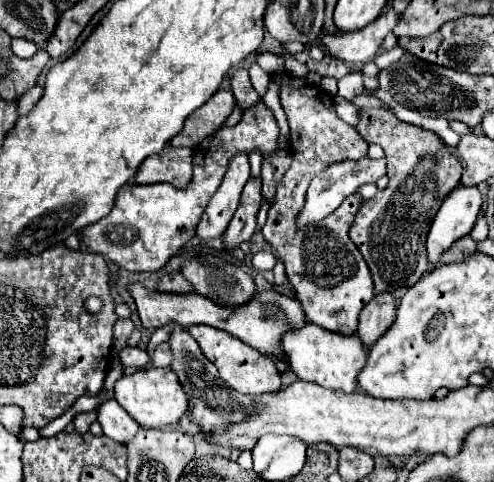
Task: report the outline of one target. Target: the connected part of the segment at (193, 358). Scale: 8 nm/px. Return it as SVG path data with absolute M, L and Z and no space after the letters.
M173 324L173 336L169 340L169 346L173 350L173 372L177 374L183 390L187 392L189 398L189 416L191 422L207 434L207 430L219 428L219 426L229 426L231 424L239 424L243 422L243 418L247 418L247 414L251 414L251 406L255 404L251 396L239 394L235 390L231 390L229 386L225 386L225 382L219 378L215 366L203 356L201 348L197 346L197 342L193 340L193 336L179 324Z

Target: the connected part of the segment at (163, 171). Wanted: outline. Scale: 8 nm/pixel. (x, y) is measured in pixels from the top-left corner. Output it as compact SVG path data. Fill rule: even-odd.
M165 146L163 152L147 158L135 176L135 184L151 182L169 182L177 188L185 188L191 182L193 150L191 148L173 148Z

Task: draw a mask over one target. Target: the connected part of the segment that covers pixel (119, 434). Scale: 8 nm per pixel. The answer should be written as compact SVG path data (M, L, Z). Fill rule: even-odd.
M105 400L97 408L97 420L103 428L103 434L119 444L129 442L139 430L139 424L115 400Z

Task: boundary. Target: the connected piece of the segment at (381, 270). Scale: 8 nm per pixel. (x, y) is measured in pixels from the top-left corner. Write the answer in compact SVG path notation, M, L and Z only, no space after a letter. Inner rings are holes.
M387 108L363 110L357 132L369 144L379 144L385 150L389 186L363 202L349 236L371 270L375 294L411 288L429 270L425 250L427 232L447 194L461 182L461 162L435 132L401 122Z

